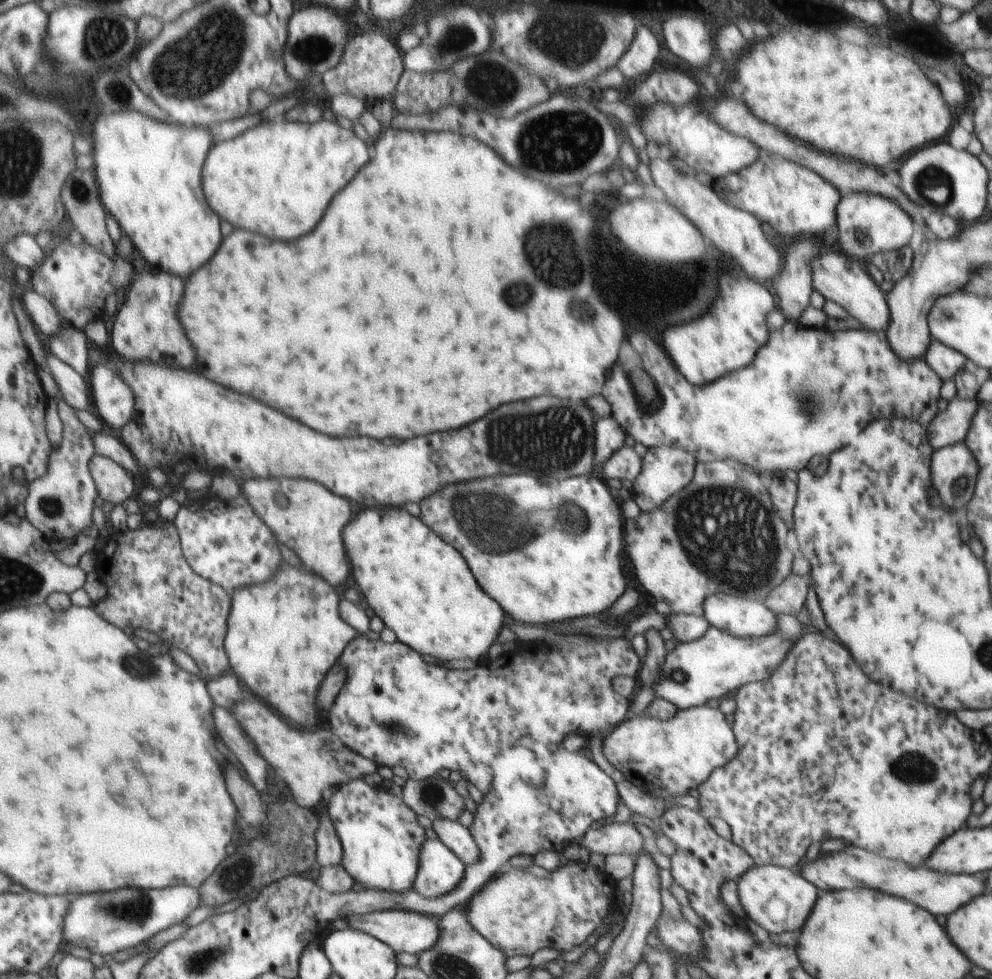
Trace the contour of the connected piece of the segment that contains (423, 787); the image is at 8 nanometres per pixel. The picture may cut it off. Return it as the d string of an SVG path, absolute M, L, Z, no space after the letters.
M439 776L423 780L407 779L401 798L412 811L427 817L431 822L440 818L455 821L464 803L457 792Z

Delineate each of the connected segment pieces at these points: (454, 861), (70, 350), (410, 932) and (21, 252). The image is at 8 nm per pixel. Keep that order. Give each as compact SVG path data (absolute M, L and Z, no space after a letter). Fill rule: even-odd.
M437 837L426 838L422 844L419 871L415 876L413 890L425 898L446 895L461 886L465 878L465 865L451 849Z
M63 318L61 328L50 336L53 352L63 360L69 362L83 378L91 378L91 362L89 362L89 342L83 332L73 328L69 321Z
M373 911L370 913L351 913L347 918L349 928L363 931L383 941L383 944L390 945L396 953L406 952L407 954L419 954L422 950L434 946L438 939L439 927L443 924L442 918L435 919L433 916L423 914L406 913L403 911Z
M22 236L1 246L4 248L4 256L15 265L25 266L32 272L42 265L43 243L35 236Z

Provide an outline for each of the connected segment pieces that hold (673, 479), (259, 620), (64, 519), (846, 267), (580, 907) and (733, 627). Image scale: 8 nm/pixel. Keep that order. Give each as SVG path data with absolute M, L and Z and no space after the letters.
M660 446L653 450L646 450L643 458L643 468L640 474L633 480L630 488L633 500L638 504L641 513L654 511L654 508L661 507L661 504L677 490L685 488L691 480L695 460L688 452L673 447Z
M285 560L276 576L268 583L251 585L233 593L234 603L226 634L226 653L239 682L249 686L257 696L265 698L283 716L295 720L303 728L317 728L321 724L318 694L327 672L341 658L349 642L357 636L355 630L339 614L339 596L331 584L307 566L295 567Z
M37 367L35 370L43 390L48 397L55 399L57 412L61 422L65 424L65 434L63 434L62 445L51 452L51 464L48 466L47 474L37 479L29 492L29 498L23 504L25 517L37 530L43 534L47 542L58 540L73 540L80 532L93 526L93 508L95 508L95 498L100 496L98 486L95 482L90 464L97 449L94 447L93 436L87 432L87 428L79 422L75 410L62 401L57 393L57 387L49 373Z
M823 252L812 261L810 269L812 270L813 290L817 288L815 291L823 294L825 300L833 300L835 304L841 306L853 320L859 322L861 328L867 328L871 332L885 330L890 314L887 312L885 298L857 262L851 262L837 252Z
M568 861L553 871L541 867L507 868L491 878L464 906L464 917L468 925L491 946L503 953L505 958L525 954L530 957L541 948L555 948L559 952L573 950L603 922L611 908L615 882L605 873L581 861Z
M727 593L707 595L702 600L702 614L713 628L731 637L759 638L779 628L779 618L761 600Z

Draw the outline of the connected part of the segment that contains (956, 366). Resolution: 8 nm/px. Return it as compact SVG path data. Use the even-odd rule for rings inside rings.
M931 339L930 346L926 350L923 362L938 376L943 384L965 364L966 358L955 349L947 348L943 343Z

